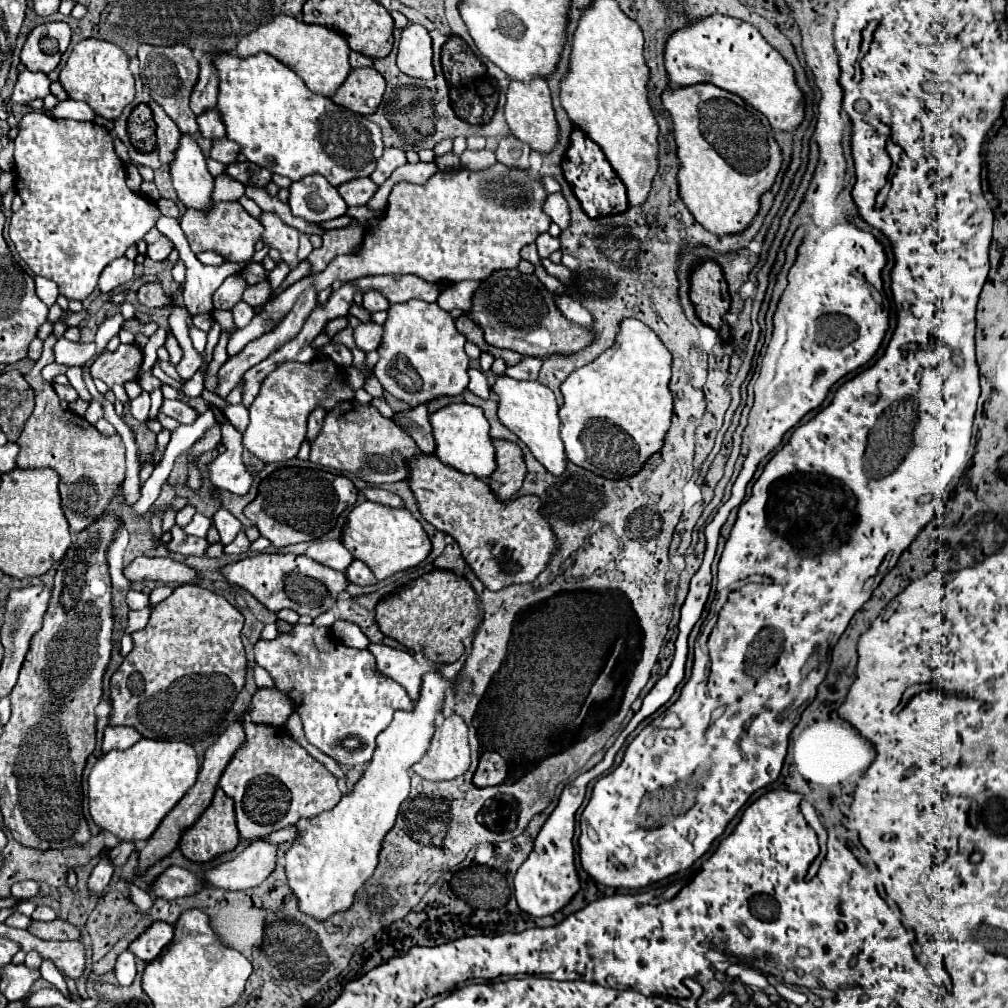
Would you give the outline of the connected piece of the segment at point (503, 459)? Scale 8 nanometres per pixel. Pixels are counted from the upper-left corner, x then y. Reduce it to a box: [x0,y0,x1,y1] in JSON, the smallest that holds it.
[490,440,526,500]

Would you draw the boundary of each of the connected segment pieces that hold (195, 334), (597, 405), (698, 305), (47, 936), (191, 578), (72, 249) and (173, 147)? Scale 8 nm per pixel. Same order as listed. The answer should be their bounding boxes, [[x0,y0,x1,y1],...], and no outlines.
[[190,328,206,356],[560,318,672,480],[690,260,730,342],[28,918,80,940],[124,556,202,584],[10,112,162,300],[148,102,180,166]]

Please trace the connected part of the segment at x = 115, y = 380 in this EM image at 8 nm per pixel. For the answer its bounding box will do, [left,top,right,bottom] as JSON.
[90,344,144,388]

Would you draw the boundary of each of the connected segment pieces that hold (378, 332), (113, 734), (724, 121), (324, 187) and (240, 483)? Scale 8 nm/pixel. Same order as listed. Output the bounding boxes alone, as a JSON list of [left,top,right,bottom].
[[354,324,382,352],[102,726,140,752],[662,84,782,236],[288,174,348,224],[210,434,252,496]]

